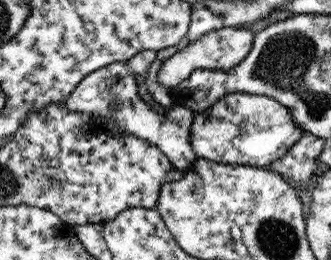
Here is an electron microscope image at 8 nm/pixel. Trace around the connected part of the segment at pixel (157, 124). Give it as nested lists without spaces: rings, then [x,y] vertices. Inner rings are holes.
[[[112,62],[92,73],[87,73],[65,97],[63,104],[72,113],[84,113],[90,117],[100,117],[104,121],[112,119],[116,127],[120,127],[124,133],[130,133],[154,145],[168,161],[171,161],[172,167],[176,170],[185,171],[197,160],[188,144],[194,112],[190,107],[181,105],[170,105],[169,114],[165,115],[152,111],[136,93],[134,76],[125,62]]]

